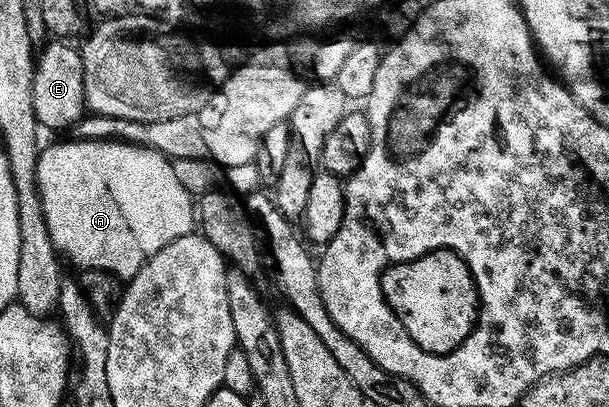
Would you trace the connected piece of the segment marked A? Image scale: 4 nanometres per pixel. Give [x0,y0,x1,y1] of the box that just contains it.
[38,138,194,282]

